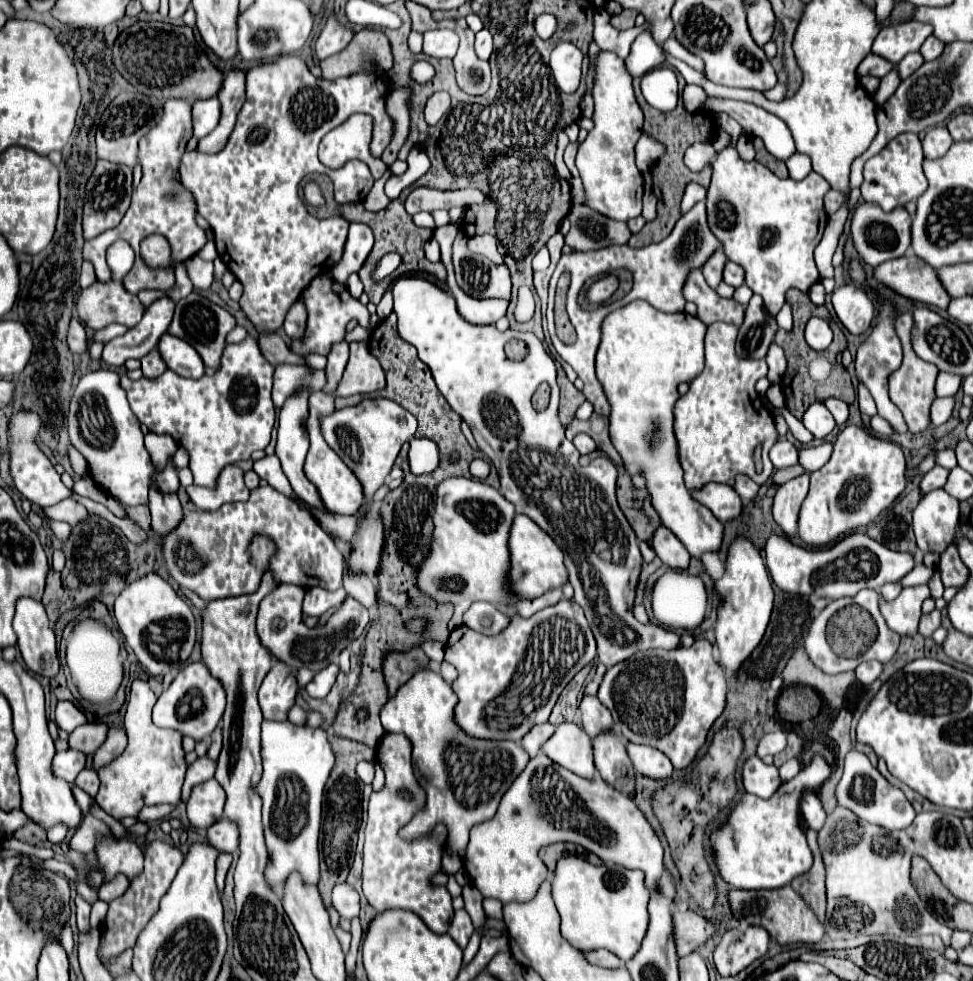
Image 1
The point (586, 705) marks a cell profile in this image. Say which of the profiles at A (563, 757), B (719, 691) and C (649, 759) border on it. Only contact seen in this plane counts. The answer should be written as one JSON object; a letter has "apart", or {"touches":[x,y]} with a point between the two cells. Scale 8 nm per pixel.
{"A":{"touches":[585,730]},"B":{"touches":[607,709]},"C":"apart"}

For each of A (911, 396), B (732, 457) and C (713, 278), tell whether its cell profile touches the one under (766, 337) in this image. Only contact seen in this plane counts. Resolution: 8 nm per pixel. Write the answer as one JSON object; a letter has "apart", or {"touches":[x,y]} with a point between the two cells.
{"A":"apart","B":{"touches":[740,355]},"C":"apart"}

